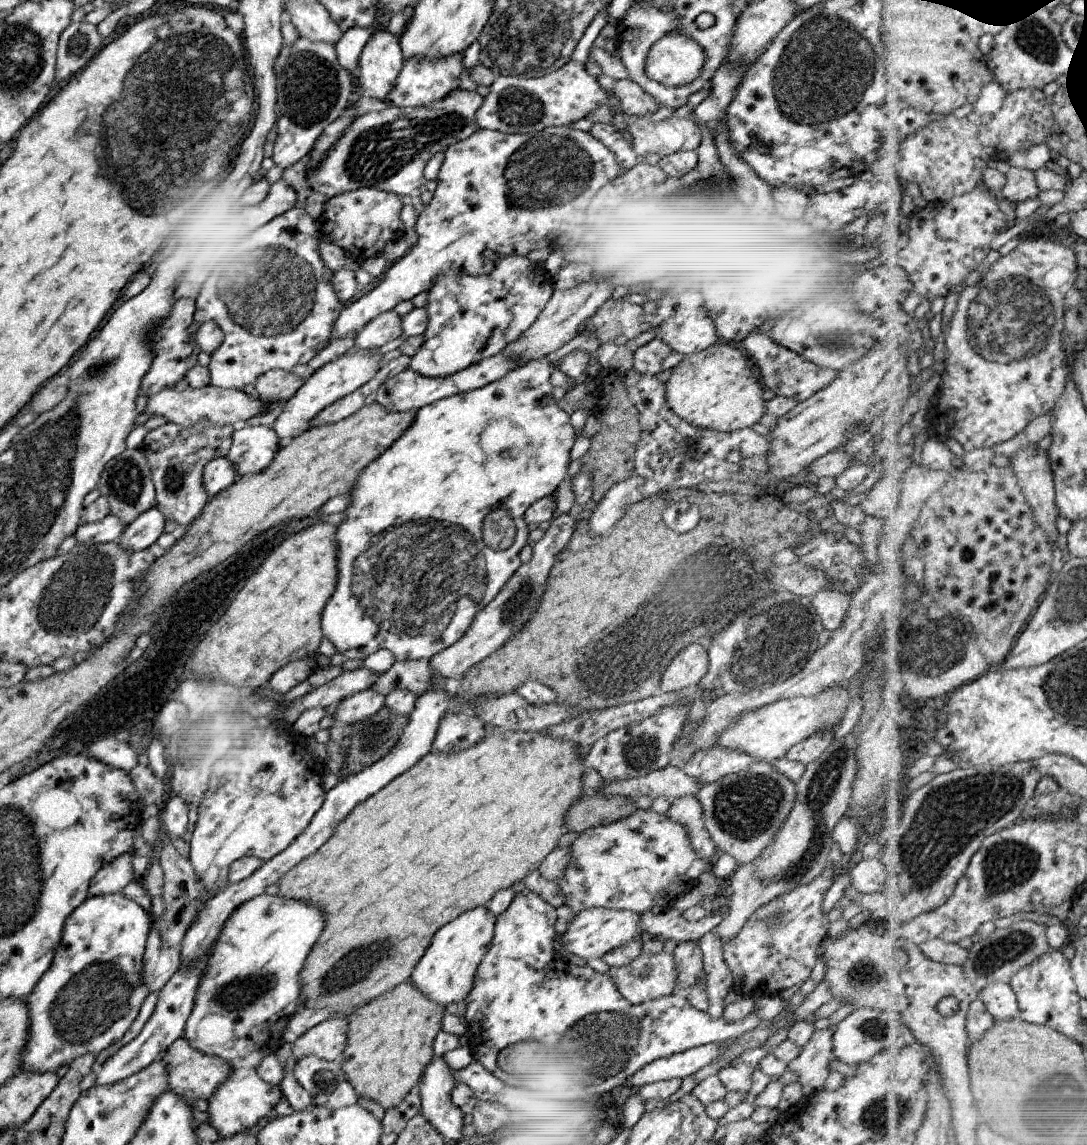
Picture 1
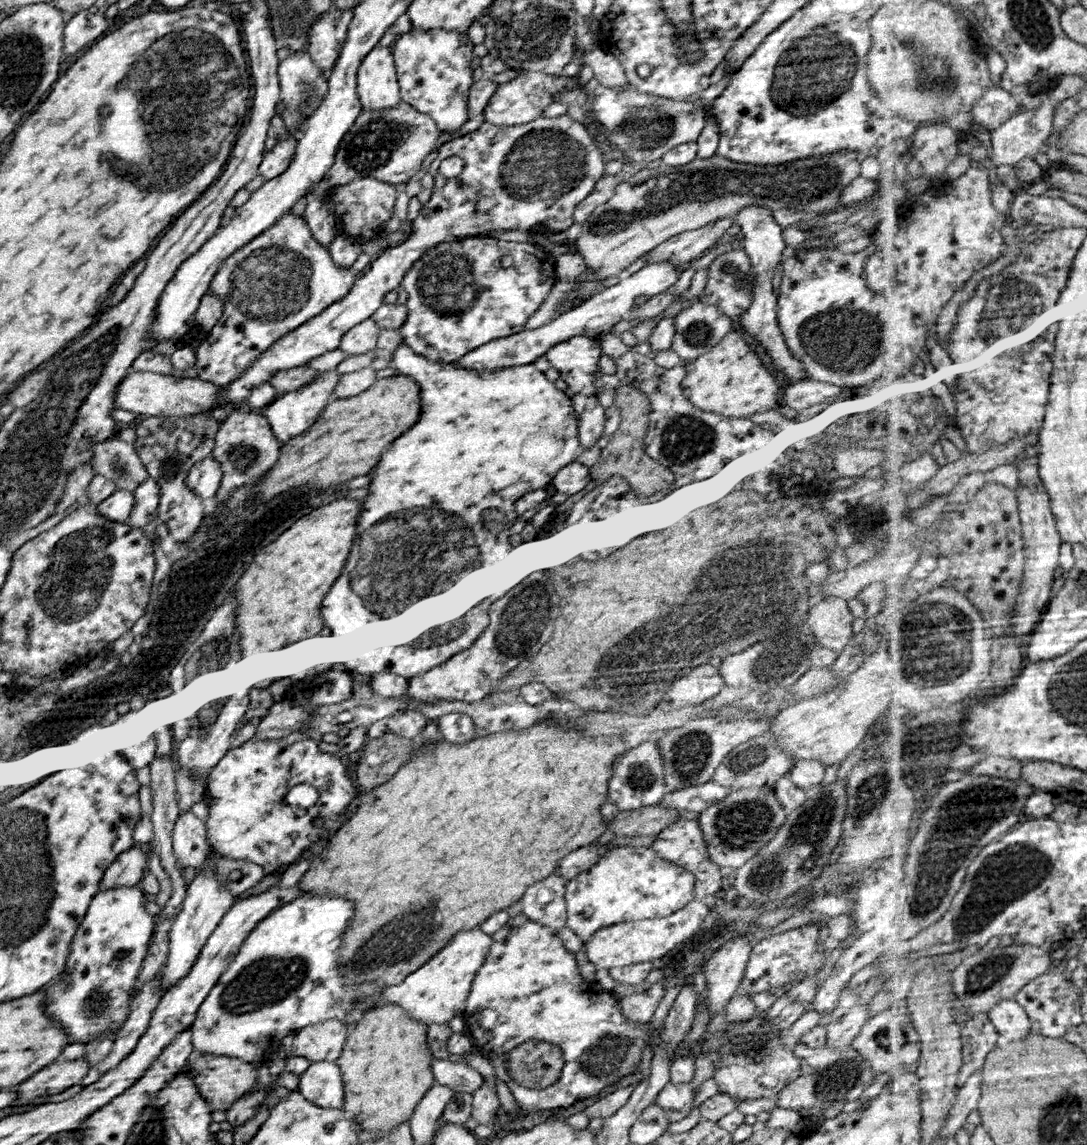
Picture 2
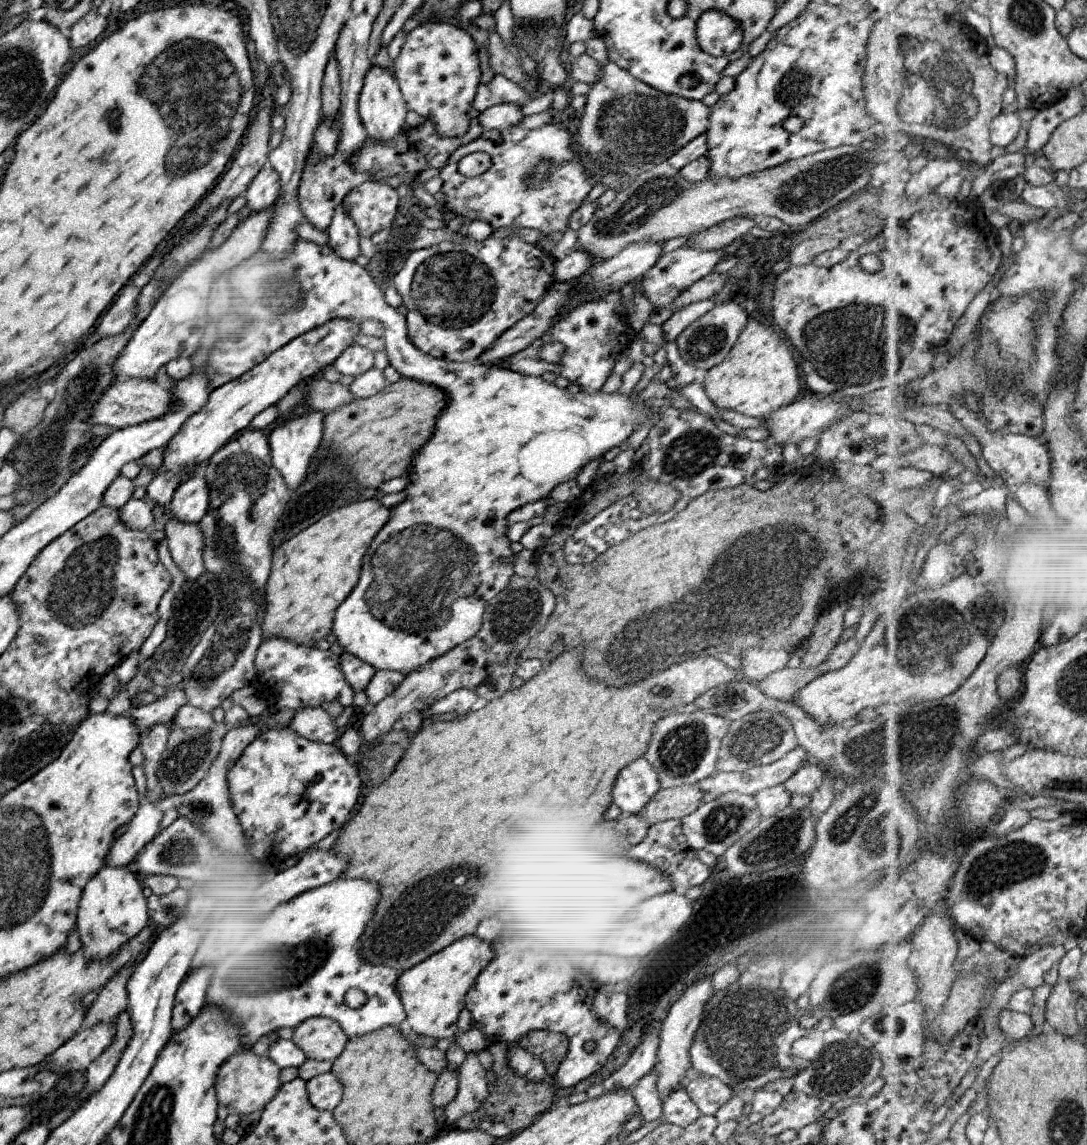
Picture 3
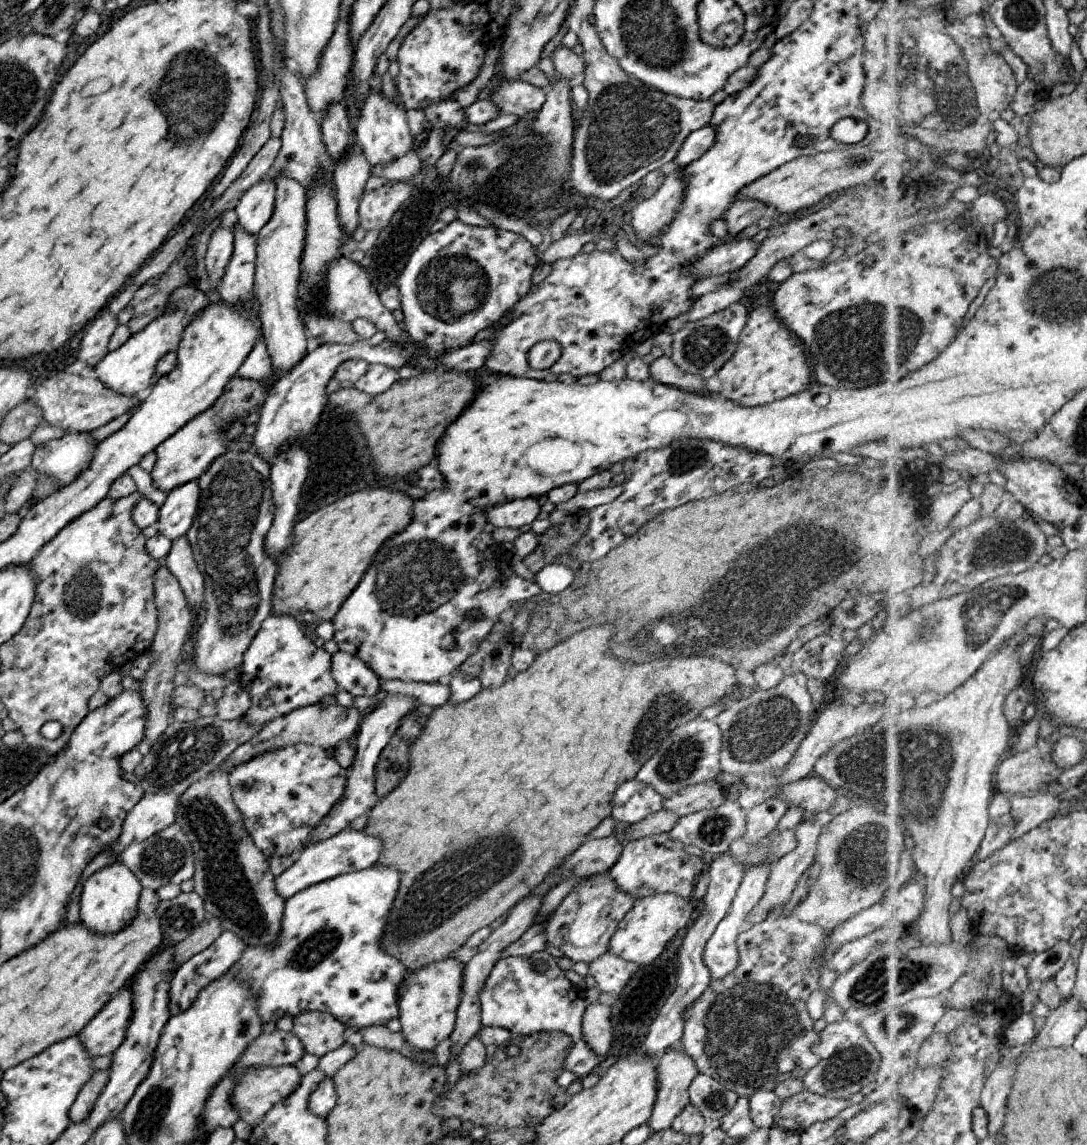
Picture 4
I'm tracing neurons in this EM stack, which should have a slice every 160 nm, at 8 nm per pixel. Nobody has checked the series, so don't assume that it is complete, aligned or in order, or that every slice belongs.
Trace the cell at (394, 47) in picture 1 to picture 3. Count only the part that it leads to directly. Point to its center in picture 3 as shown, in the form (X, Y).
(381, 108)

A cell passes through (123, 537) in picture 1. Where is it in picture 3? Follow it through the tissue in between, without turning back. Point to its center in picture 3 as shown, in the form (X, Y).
(230, 408)

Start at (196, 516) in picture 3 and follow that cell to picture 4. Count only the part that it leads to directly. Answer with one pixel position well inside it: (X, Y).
(177, 514)

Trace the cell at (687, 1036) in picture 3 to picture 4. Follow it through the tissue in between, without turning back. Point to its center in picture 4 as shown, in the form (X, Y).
(675, 1070)

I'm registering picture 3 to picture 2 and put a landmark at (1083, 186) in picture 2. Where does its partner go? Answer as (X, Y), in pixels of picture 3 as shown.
(1086, 196)

